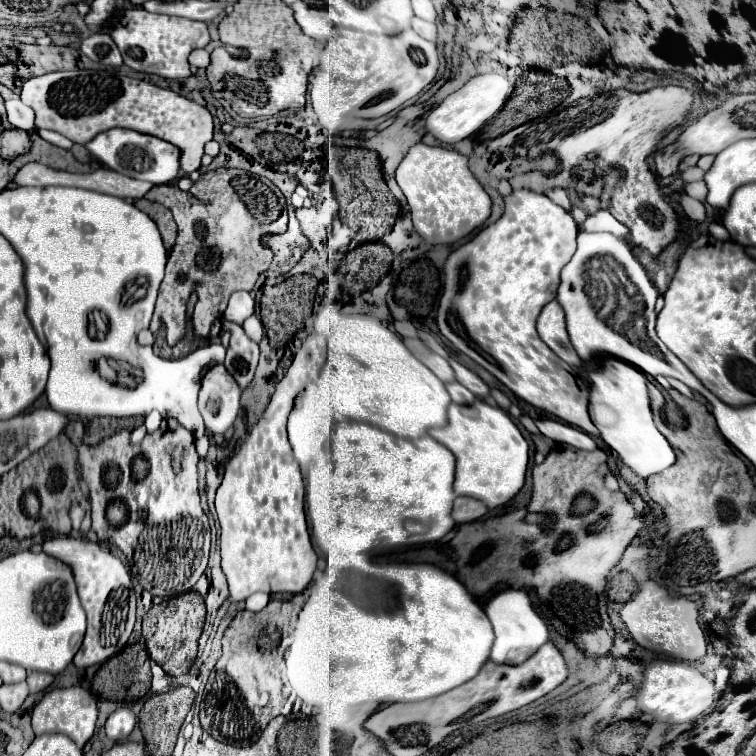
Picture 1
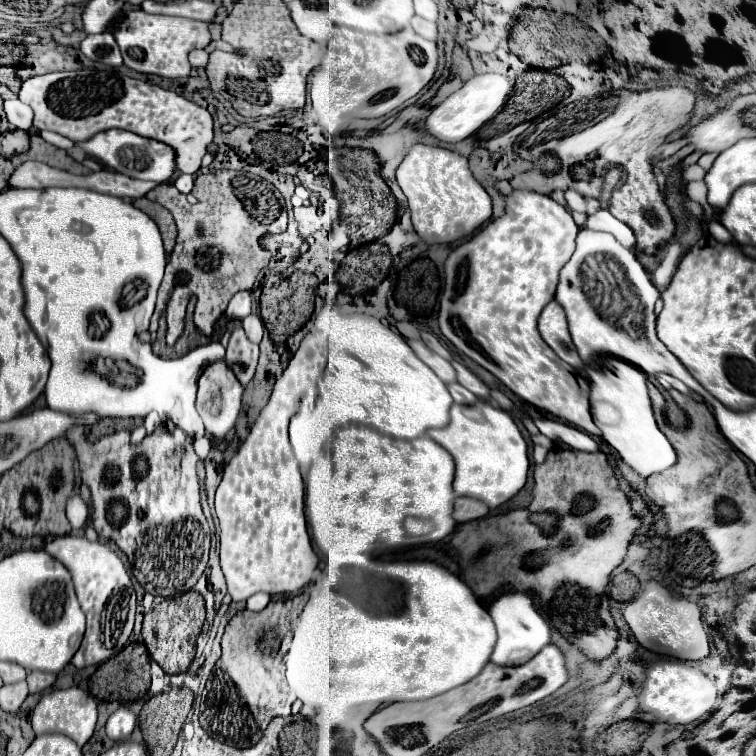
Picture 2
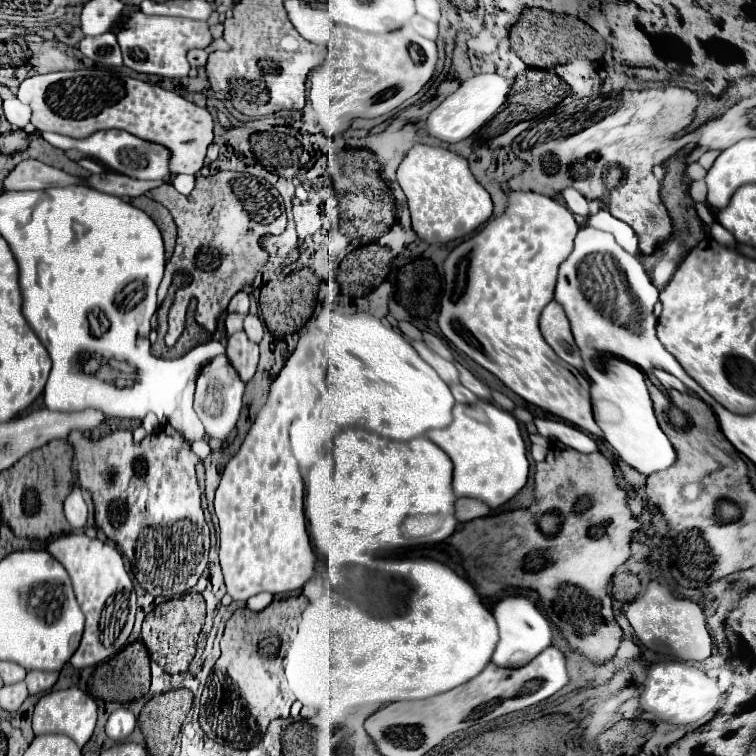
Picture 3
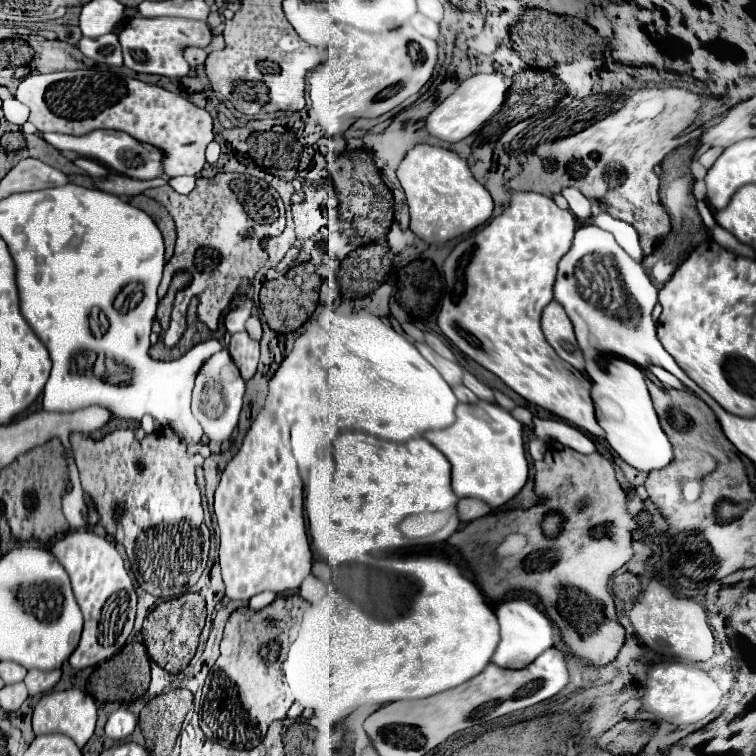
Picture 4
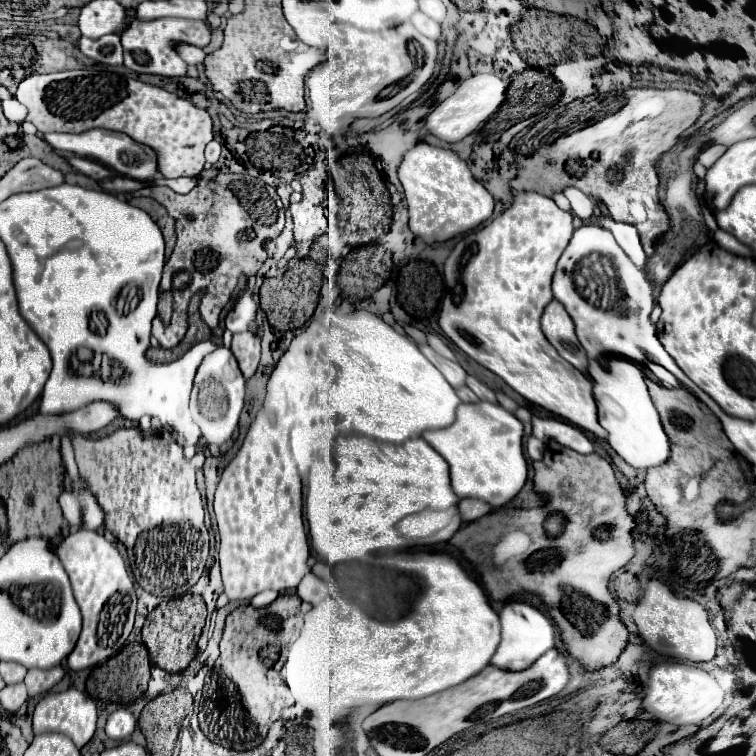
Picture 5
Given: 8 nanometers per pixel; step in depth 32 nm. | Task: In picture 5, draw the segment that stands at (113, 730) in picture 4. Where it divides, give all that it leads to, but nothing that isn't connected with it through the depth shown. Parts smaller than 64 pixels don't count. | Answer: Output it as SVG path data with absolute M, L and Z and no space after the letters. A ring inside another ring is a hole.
M120 708L110 714L106 722L106 736L112 740L126 740L134 732L134 726L136 726L134 714L128 712L126 708Z

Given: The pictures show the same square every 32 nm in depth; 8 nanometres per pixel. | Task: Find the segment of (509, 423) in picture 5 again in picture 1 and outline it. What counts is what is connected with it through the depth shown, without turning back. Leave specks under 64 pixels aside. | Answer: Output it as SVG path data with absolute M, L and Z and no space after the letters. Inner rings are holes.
M476 400L472 406L450 404L448 424L432 428L430 436L456 456L454 492L458 496L470 496L484 502L488 508L498 508L512 500L524 486L528 442L504 410L494 408L482 400Z

